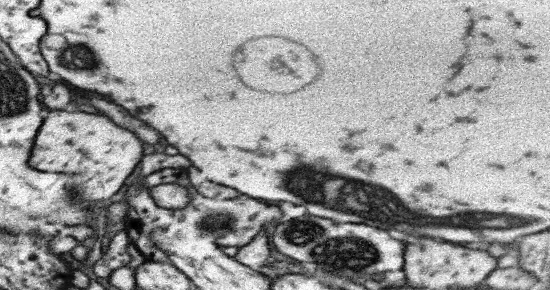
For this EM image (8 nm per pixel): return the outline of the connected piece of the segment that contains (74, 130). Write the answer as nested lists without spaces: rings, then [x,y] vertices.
[[[70,107],[65,110],[49,111],[49,117],[43,121],[43,125],[39,127],[39,133],[35,137],[29,165],[33,165],[33,169],[41,169],[41,171],[73,173],[73,189],[77,191],[77,199],[85,201],[85,203],[93,203],[93,201],[113,197],[125,185],[125,179],[139,165],[141,157],[143,157],[143,143],[131,131],[117,127],[113,121],[103,117],[103,114],[87,113]]]

